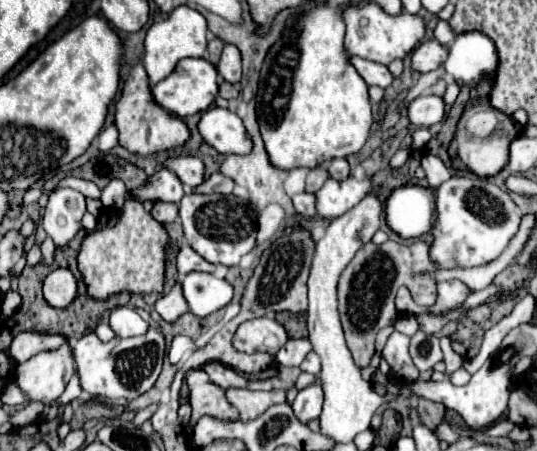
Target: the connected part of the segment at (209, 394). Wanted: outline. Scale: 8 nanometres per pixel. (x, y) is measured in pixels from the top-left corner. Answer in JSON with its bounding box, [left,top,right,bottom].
[187,368,237,432]

